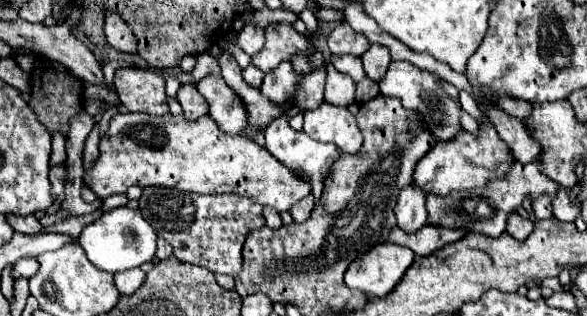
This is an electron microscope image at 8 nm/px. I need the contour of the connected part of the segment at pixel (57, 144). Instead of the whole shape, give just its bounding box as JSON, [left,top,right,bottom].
[51,133,65,165]

